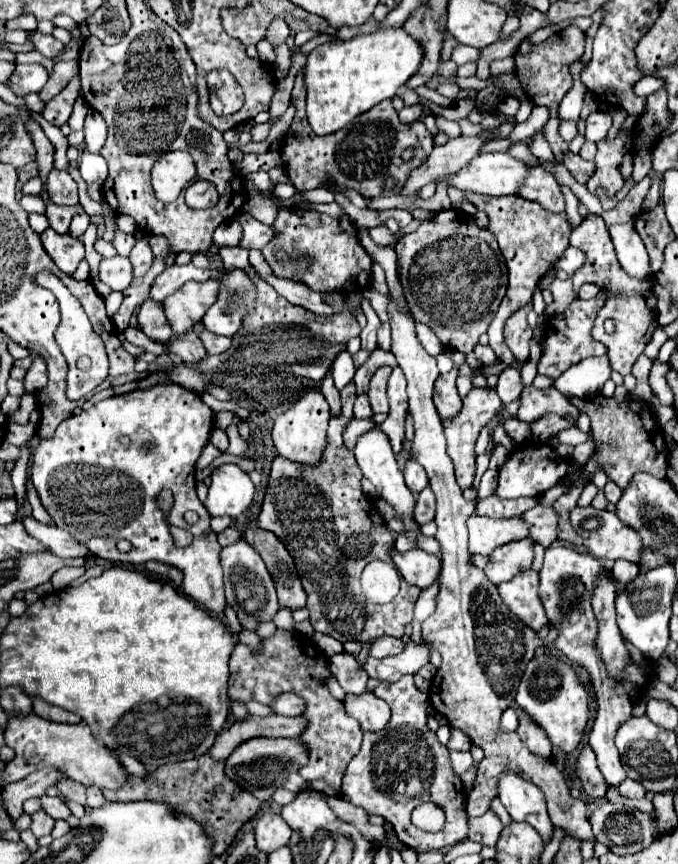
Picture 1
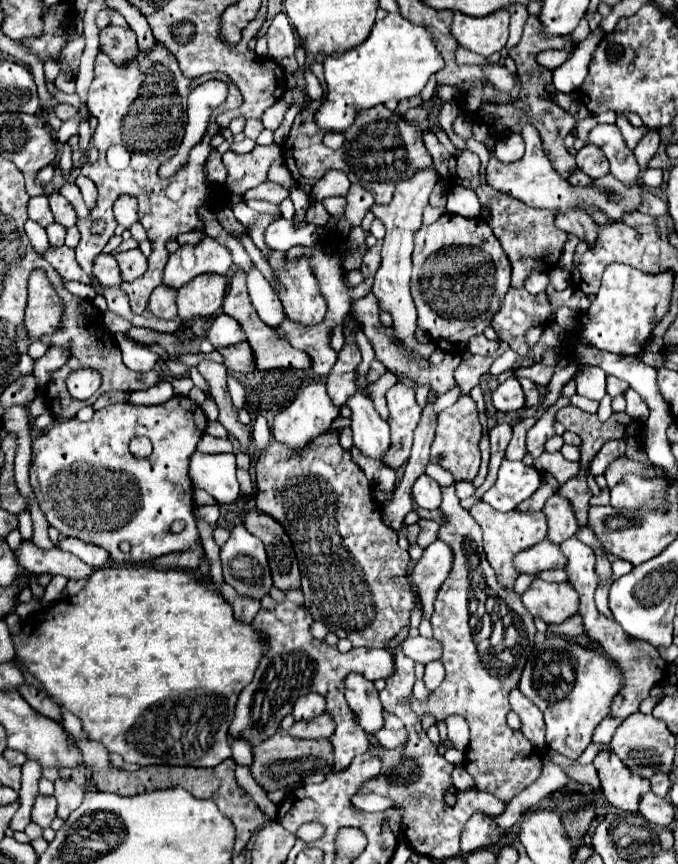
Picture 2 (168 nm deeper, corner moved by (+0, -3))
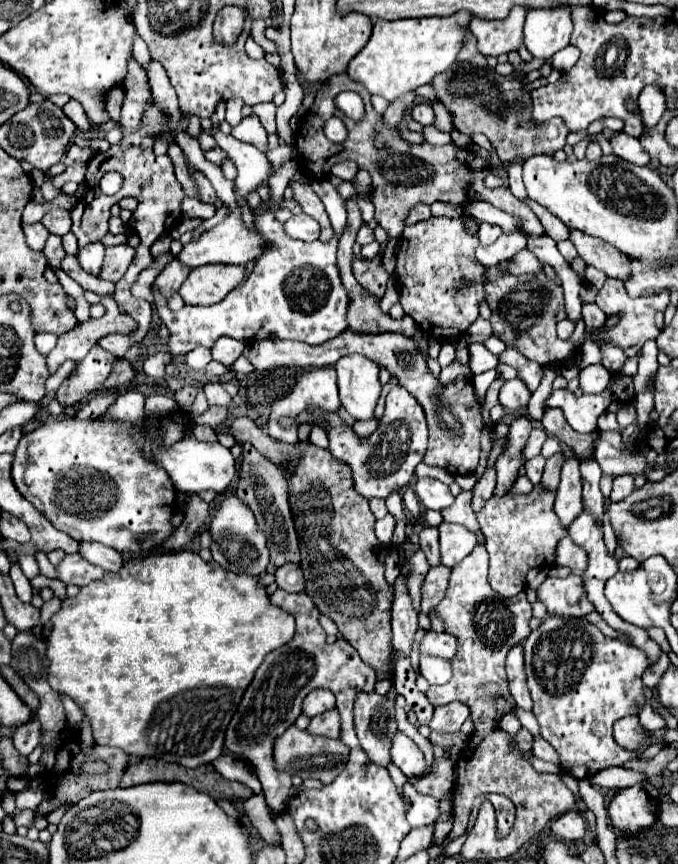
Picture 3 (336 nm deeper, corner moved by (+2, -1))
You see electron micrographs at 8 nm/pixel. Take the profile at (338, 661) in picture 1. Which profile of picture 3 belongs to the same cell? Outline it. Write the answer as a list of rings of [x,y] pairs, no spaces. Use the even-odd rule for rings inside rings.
[[[358,694],[354,704],[354,728],[360,740],[360,748],[368,760],[386,768],[390,764],[392,738],[396,728],[396,702],[388,696]]]

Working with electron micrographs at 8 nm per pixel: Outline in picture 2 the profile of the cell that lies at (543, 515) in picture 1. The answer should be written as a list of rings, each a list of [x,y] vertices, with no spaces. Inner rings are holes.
[[[554,494],[544,504],[542,512],[546,514],[546,520],[548,520],[546,538],[552,544],[562,544],[564,540],[568,540],[576,534],[578,524],[576,524],[576,518],[572,514],[572,506],[568,506],[566,498],[560,498],[558,494]]]

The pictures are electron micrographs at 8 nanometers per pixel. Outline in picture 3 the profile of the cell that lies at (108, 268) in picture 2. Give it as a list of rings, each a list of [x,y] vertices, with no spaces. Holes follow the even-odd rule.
[[[92,242],[86,244],[80,252],[78,252],[78,262],[80,266],[90,272],[90,274],[98,274],[102,268],[102,260],[104,260],[104,246],[100,242]]]

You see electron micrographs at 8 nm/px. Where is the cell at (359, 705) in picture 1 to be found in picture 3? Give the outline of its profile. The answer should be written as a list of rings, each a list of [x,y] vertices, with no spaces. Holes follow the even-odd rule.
[[[398,732],[398,736],[394,736],[394,744],[392,744],[392,762],[404,772],[404,776],[414,776],[414,778],[422,778],[426,774],[426,760],[422,750],[402,732]]]

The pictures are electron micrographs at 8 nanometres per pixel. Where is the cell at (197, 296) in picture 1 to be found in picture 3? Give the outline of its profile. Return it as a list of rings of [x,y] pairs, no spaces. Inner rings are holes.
[[[206,264],[192,268],[180,294],[186,304],[212,306],[226,298],[242,280],[246,278],[246,268],[236,264]]]

